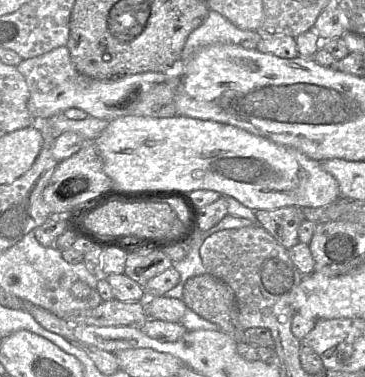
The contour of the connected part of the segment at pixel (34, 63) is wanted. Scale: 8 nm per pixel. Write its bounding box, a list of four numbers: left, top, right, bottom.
[17,47,172,121]

